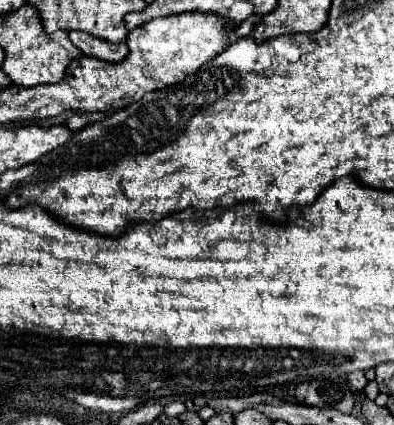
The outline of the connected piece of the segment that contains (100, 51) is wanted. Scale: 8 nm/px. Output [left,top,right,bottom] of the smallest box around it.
[68,32,128,62]

